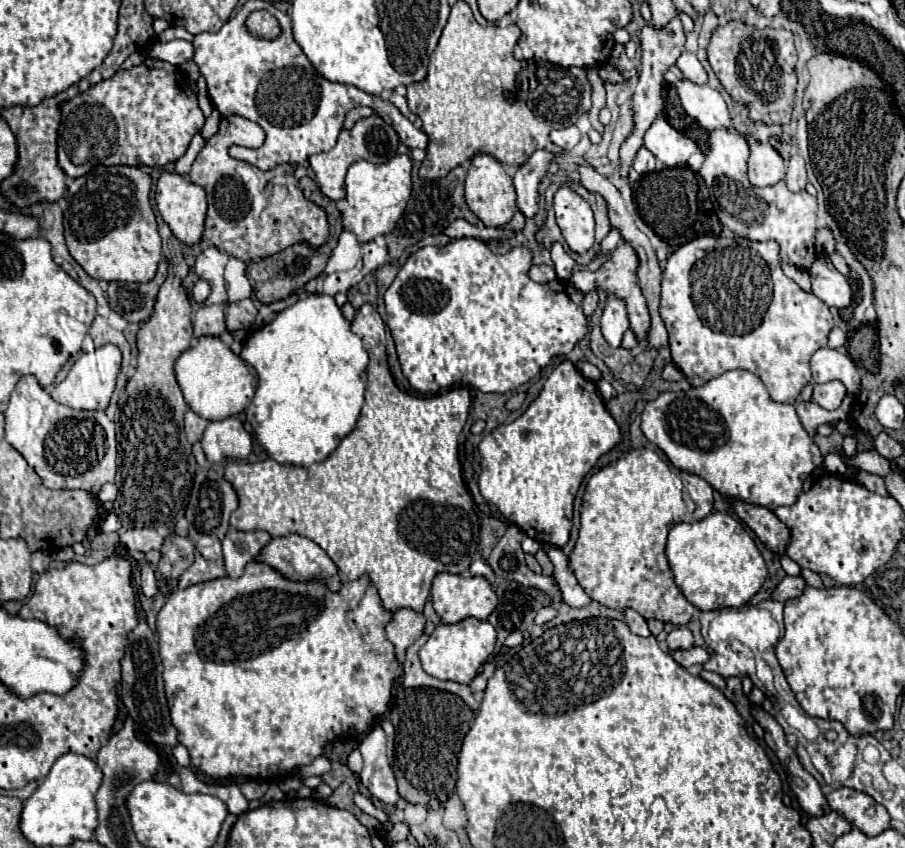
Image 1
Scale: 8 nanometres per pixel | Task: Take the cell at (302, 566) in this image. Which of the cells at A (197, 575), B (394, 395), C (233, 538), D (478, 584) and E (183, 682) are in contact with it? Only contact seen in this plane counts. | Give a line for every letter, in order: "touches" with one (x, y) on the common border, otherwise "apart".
A: apart
B: touches (318, 545)
C: touches (261, 548)
D: apart
E: touches (299, 580)

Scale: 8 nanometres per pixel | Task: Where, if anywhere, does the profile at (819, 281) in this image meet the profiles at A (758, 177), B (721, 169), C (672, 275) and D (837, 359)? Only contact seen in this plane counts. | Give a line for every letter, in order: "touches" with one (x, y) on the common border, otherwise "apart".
A: apart
B: touches (814, 262)
C: touches (820, 299)
D: apart

